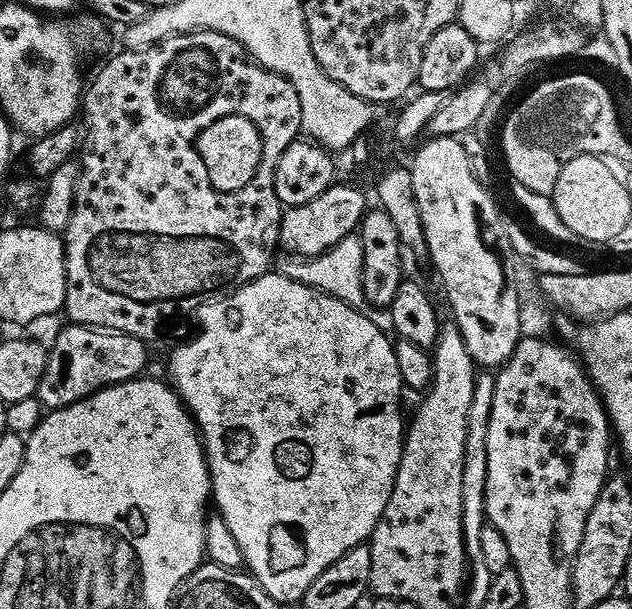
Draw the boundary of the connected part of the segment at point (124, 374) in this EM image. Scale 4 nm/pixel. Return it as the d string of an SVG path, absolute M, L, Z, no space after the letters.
M65 325L58 333L53 347L51 343L49 364L37 386L36 398L41 399L45 409L61 411L90 399L103 389L142 378L148 372L145 370L149 367L149 347L146 340L131 337L127 333Z

